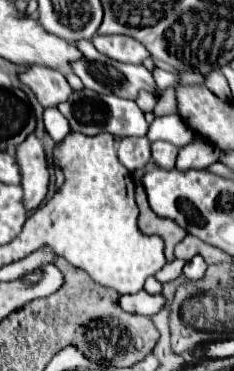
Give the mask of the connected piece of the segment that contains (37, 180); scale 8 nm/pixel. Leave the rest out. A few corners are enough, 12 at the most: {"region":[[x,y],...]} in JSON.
{"region":[[40,139],[16,147],[24,207],[32,211],[48,191]]}

